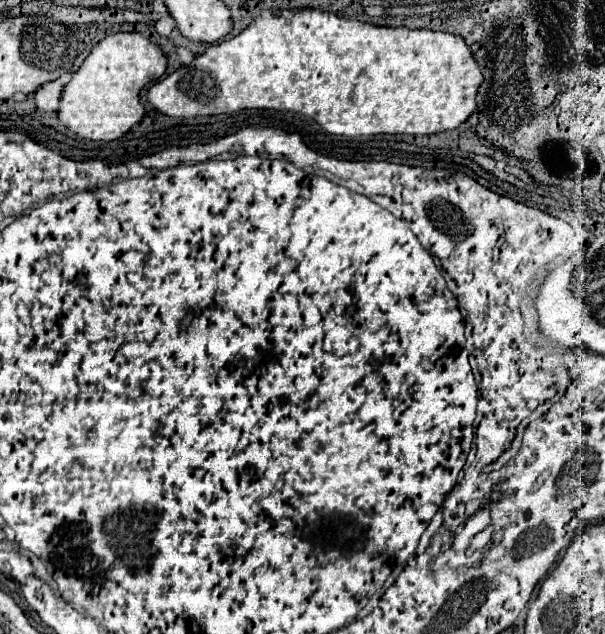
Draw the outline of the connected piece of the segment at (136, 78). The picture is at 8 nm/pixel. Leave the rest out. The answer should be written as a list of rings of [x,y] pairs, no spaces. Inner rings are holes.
[[[118,32],[102,38],[64,86],[58,120],[74,134],[88,140],[116,140],[144,116],[138,94],[166,72],[162,50],[138,32]]]

